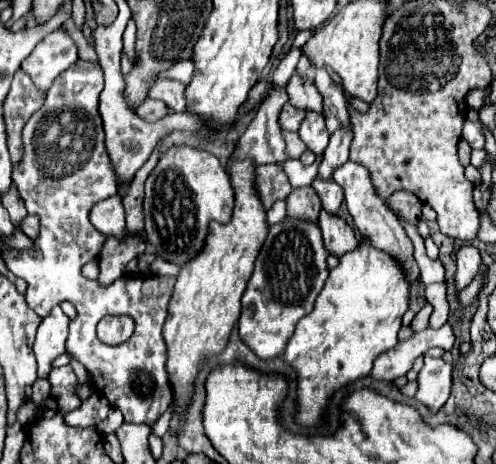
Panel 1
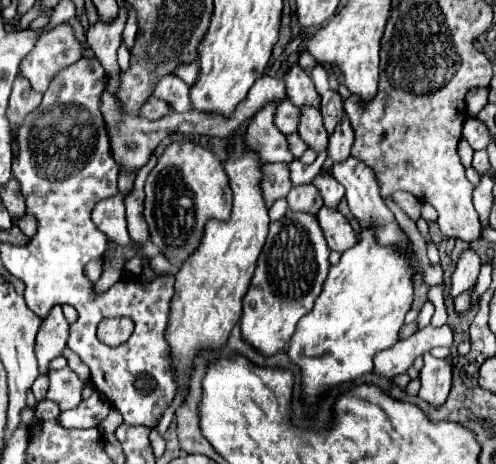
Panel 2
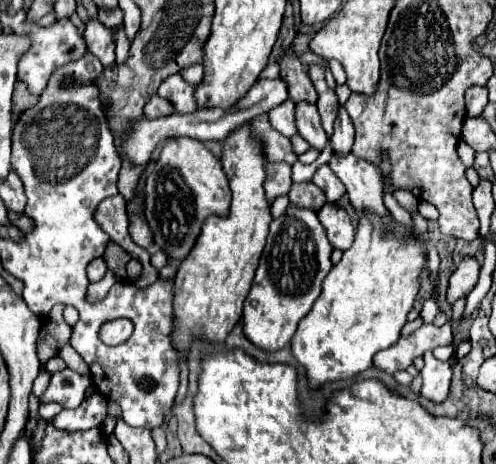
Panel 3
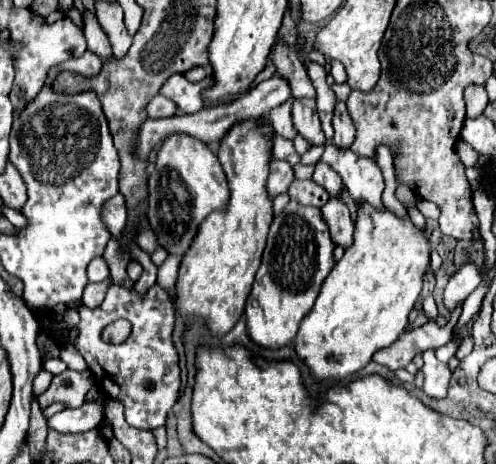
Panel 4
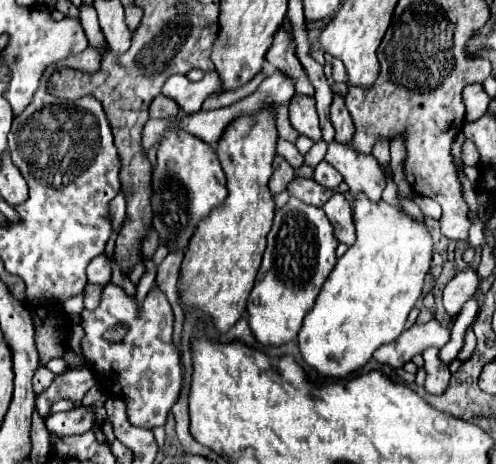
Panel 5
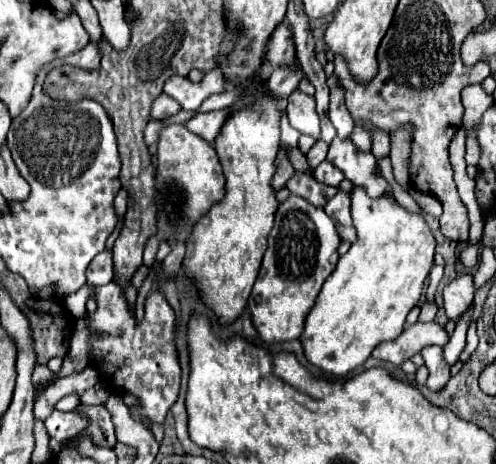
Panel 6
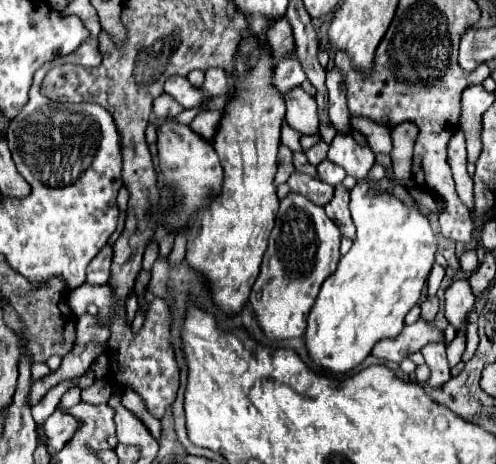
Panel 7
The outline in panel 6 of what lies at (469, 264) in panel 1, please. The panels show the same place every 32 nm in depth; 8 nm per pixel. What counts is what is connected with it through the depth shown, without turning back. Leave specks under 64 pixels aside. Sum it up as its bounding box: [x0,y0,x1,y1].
[444,276,474,322]

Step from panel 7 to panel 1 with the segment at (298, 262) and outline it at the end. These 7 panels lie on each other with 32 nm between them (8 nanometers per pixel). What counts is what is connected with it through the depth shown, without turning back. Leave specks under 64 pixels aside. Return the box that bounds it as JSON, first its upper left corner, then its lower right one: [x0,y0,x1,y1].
[238,216,328,358]

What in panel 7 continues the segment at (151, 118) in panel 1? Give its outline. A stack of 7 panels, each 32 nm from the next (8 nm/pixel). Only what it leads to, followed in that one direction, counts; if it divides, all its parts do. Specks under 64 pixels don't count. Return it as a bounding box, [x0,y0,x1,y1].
[154,94,184,120]

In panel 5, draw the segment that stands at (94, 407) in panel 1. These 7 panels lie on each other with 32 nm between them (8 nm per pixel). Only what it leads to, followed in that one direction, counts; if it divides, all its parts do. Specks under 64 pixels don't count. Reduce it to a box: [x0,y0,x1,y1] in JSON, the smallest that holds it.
[46,406,94,438]

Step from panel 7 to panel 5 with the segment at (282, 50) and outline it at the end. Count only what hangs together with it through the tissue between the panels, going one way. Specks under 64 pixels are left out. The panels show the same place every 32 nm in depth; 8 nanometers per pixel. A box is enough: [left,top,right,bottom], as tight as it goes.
[266,26,315,96]

